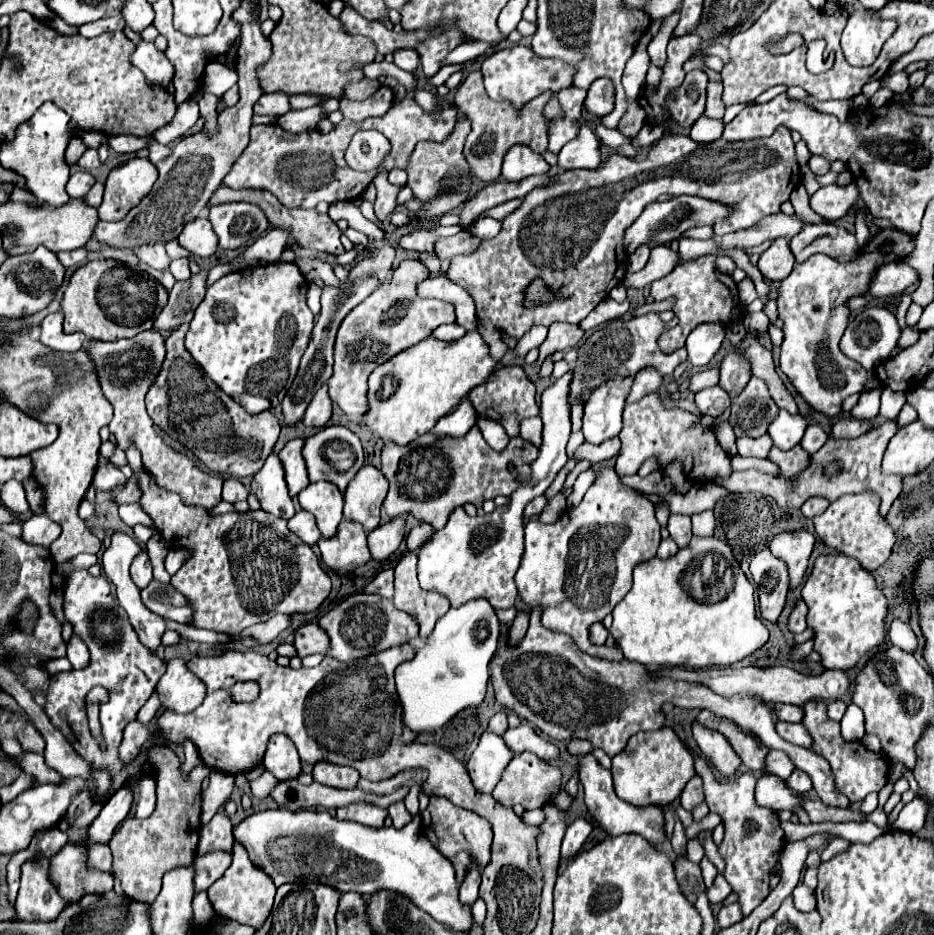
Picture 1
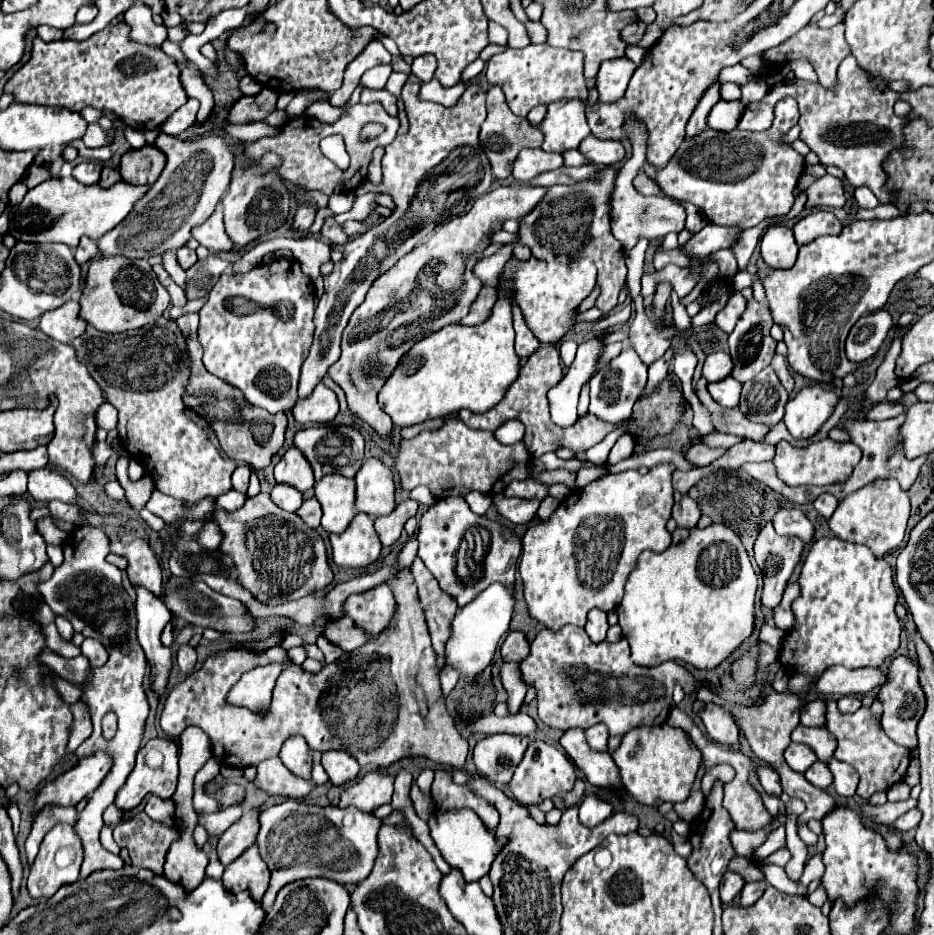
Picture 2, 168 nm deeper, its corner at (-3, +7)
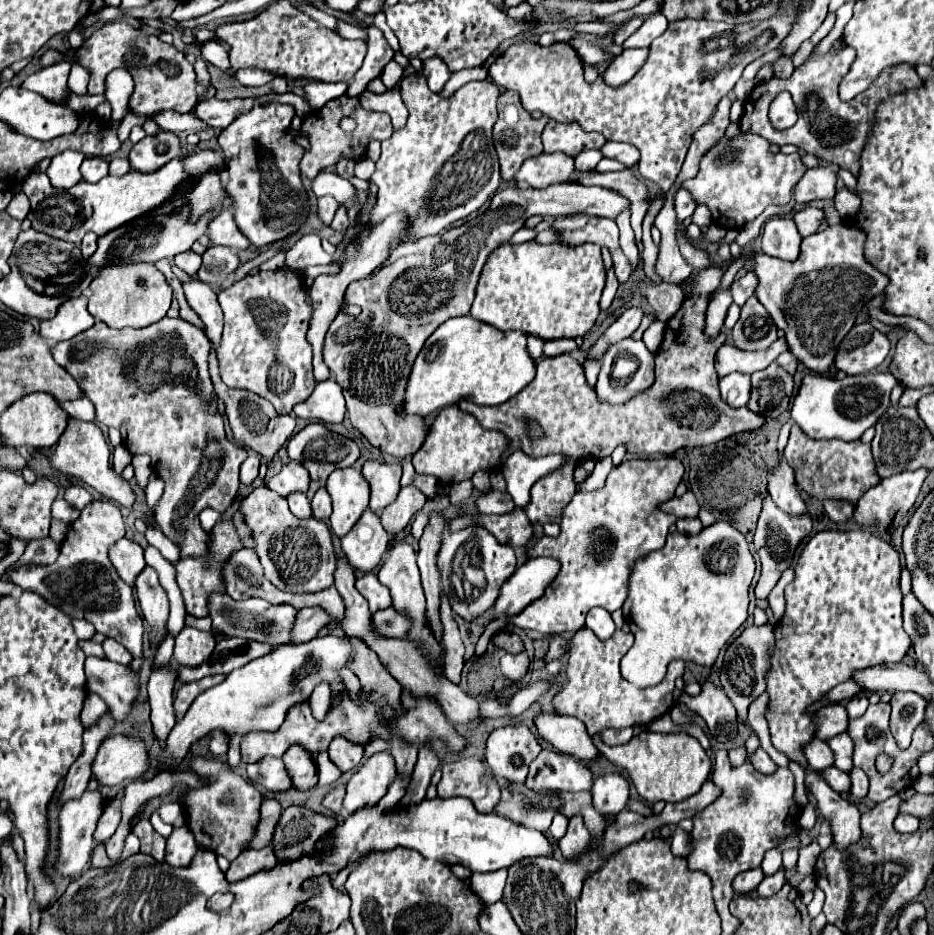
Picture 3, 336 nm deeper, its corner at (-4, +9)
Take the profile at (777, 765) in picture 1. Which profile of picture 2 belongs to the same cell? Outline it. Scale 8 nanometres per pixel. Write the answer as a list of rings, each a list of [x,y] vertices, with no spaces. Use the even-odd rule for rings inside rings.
[[[790,743],[786,753],[784,753],[784,759],[790,765],[790,769],[794,769],[798,773],[804,773],[816,761],[816,755],[814,755],[814,751],[808,745]]]

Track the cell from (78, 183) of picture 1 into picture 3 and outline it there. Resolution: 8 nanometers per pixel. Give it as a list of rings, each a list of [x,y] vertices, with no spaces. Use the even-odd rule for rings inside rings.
[[[87,157],[81,165],[83,179],[89,183],[97,183],[109,173],[109,161],[105,157]]]

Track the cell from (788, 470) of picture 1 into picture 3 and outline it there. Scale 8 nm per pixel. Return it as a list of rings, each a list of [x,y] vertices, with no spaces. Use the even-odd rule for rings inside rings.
[[[797,425],[791,427],[789,443],[785,447],[785,457],[791,463],[797,485],[815,499],[833,499],[833,501],[849,501],[857,503],[859,497],[869,489],[875,487],[881,477],[875,471],[875,459],[871,455],[871,447],[861,441],[815,441],[807,437]]]

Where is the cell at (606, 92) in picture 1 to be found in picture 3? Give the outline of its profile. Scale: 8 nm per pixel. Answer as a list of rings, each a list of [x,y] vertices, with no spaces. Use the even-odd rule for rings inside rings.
[[[649,47],[645,49],[625,49],[613,59],[613,63],[603,71],[603,79],[611,87],[619,87],[635,77],[635,73],[645,65],[649,57]]]

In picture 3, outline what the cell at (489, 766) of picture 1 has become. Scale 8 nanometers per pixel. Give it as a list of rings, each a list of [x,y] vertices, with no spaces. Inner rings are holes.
[[[527,725],[495,729],[487,739],[485,761],[497,779],[523,783],[531,761],[541,753],[541,745]]]

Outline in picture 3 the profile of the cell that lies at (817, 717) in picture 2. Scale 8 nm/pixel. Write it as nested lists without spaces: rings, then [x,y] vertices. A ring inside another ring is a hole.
[[[841,703],[823,707],[815,719],[817,719],[817,737],[823,741],[845,733],[849,727],[849,715]]]

